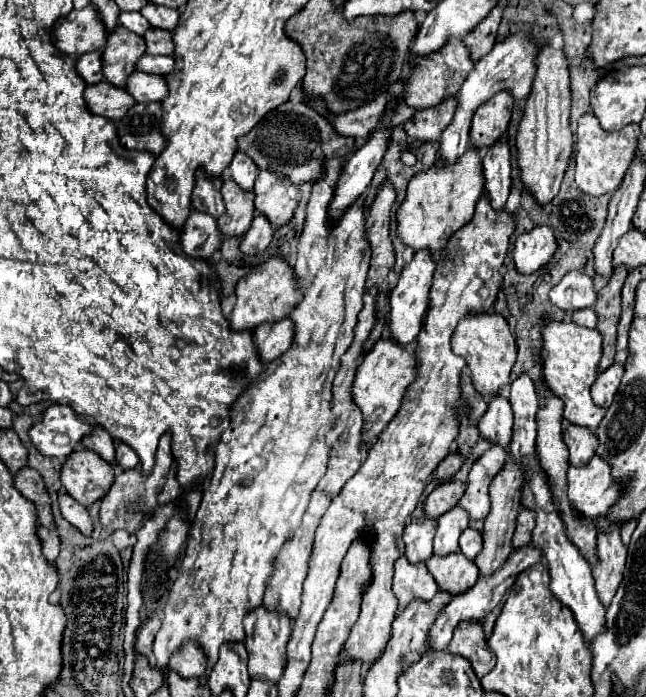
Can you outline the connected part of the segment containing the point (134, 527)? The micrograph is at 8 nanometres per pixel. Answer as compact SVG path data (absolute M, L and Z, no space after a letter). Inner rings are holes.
M162 435L160 443L158 443L158 453L156 453L156 465L152 469L150 475L142 475L142 469L138 467L138 455L134 455L132 447L126 447L126 443L122 441L114 441L116 445L116 457L118 463L126 469L120 475L116 475L114 485L110 487L110 491L106 493L106 497L102 499L100 505L100 523L106 529L118 531L118 529L126 529L128 533L136 533L138 529L142 529L142 525L154 517L156 509L158 509L158 493L164 487L168 469L174 461L172 453L170 453L170 435ZM134 467L134 469L132 469Z

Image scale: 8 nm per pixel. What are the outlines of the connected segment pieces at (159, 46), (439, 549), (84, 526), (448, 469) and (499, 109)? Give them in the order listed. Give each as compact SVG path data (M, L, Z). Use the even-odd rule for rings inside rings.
M150 27L150 31L146 31L144 35L144 41L146 41L146 53L150 55L172 55L174 51L170 31Z
M452 507L448 513L438 517L438 531L434 537L434 553L448 555L458 551L458 537L460 533L470 525L470 517L466 515L466 509Z
M68 493L60 495L60 513L64 515L64 519L74 525L82 535L90 537L90 533L94 531L92 519L88 515L88 509L84 505L80 505L78 501L74 501Z
M458 451L456 455L452 455L450 459L444 459L444 461L436 467L436 471L434 471L432 477L434 477L434 479L442 479L442 481L454 477L456 471L462 467L462 461L464 461L460 455L462 455L462 451Z
M502 91L490 99L490 103L484 103L472 119L472 129L470 129L470 139L474 149L490 147L496 143L504 133L510 123L510 111L512 111L512 95Z

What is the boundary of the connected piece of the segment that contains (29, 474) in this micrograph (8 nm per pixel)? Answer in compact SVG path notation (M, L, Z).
M22 467L22 471L18 471L14 475L14 487L32 503L36 503L36 513L38 513L38 523L52 529L54 525L54 517L52 517L52 509L50 509L50 497L46 493L44 481L38 475L36 469L32 467Z

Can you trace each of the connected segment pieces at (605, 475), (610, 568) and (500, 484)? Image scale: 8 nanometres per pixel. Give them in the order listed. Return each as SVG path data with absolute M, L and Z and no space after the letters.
M592 457L584 467L568 467L568 499L582 519L604 515L622 495L612 481L610 465L604 459Z
M614 525L606 533L598 535L598 547L596 547L600 565L592 565L594 575L594 587L598 591L598 599L602 599L602 605L608 607L612 597L616 595L618 585L622 583L622 573L626 567L626 547L620 539L620 529Z
M508 461L504 465L504 469L498 473L498 477L492 481L492 487L490 487L492 509L490 509L490 515L484 519L484 529L482 529L484 547L474 561L482 575L492 575L496 569L500 569L502 563L508 559L508 555L512 551L510 539L512 539L512 533L516 529L516 515L518 515L518 509L520 509L520 489L522 489L524 477L526 477L524 471L520 471L518 465Z

